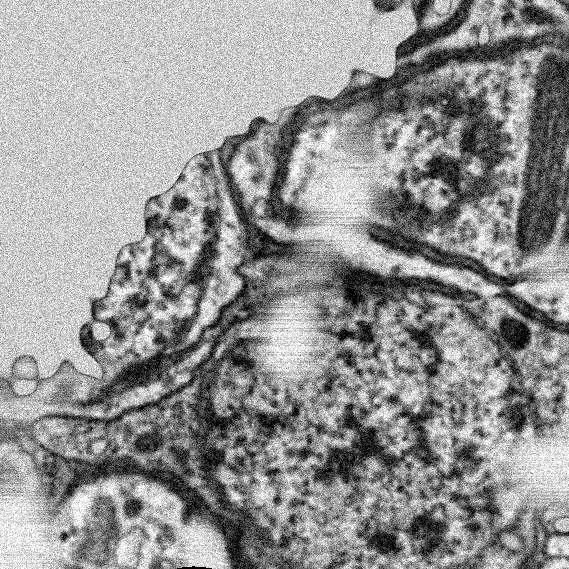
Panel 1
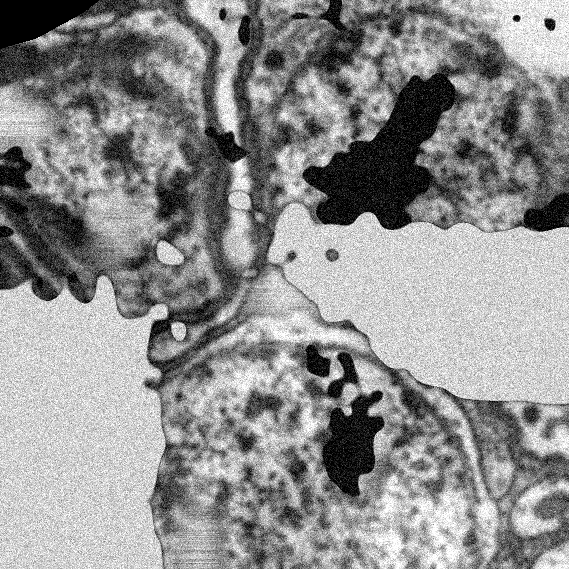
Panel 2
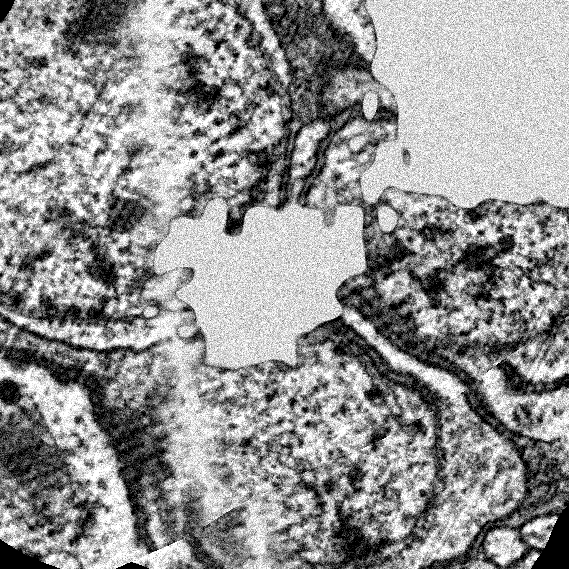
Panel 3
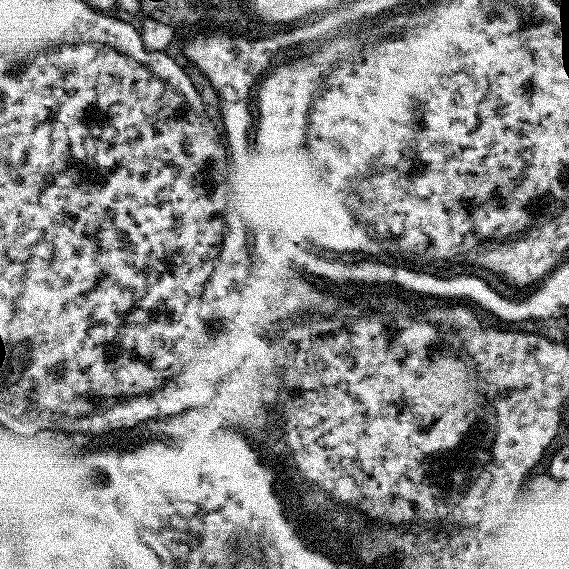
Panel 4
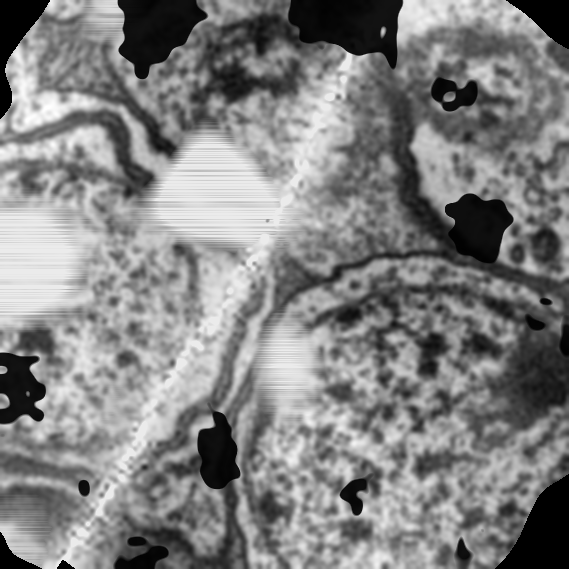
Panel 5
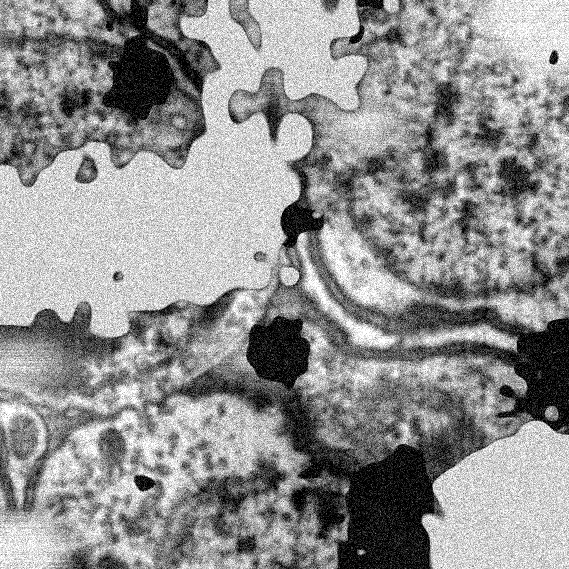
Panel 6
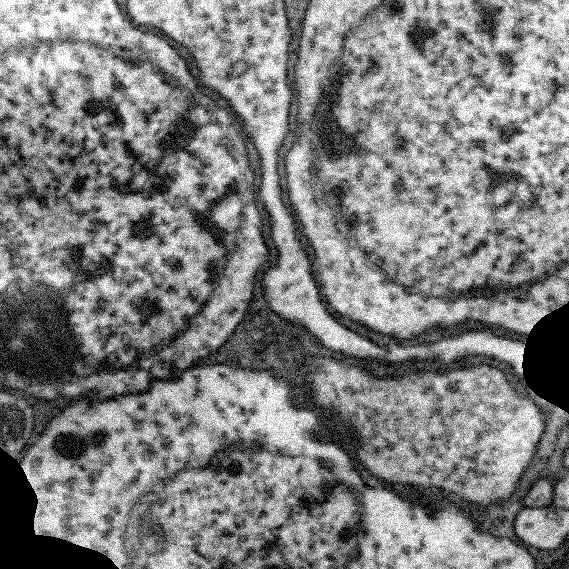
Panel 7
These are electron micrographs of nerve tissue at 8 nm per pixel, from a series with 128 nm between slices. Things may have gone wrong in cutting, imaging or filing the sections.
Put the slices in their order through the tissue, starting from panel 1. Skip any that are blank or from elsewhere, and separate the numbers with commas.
1, 2, 3, 4, 5, 6, 7

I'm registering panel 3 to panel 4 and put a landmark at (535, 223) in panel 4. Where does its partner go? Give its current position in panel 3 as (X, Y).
(548, 344)

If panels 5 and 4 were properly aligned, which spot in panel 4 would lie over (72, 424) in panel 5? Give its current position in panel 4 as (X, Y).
(357, 60)

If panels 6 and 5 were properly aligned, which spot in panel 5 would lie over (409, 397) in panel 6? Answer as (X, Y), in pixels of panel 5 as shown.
(256, 144)

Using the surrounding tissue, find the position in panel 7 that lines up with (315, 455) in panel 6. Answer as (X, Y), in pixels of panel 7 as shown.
(298, 452)

